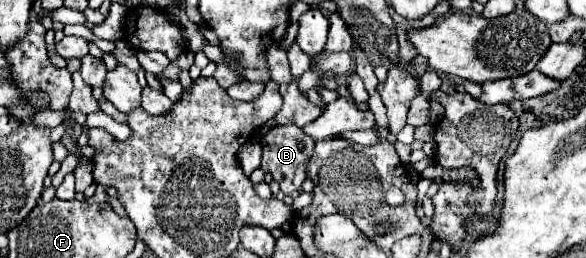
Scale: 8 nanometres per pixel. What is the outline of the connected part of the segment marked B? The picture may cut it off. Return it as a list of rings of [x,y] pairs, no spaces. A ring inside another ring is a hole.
[[[277,125],[275,135],[263,139],[261,169],[269,173],[285,195],[293,195],[307,179],[307,163],[311,159],[315,141],[309,139],[301,127]]]

